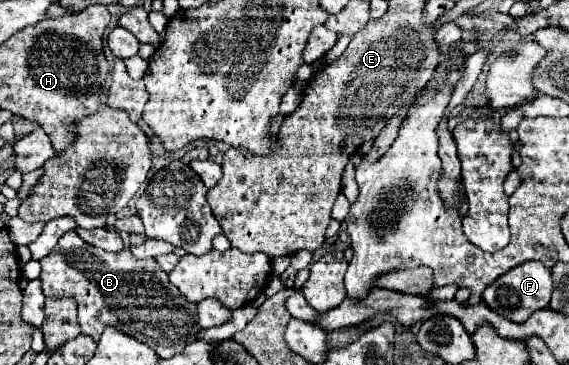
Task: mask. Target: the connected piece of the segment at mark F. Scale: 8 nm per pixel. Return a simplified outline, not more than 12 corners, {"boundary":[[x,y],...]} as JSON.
{"boundary":[[524,262],[492,282],[482,300],[524,322],[550,304],[552,274]]}

